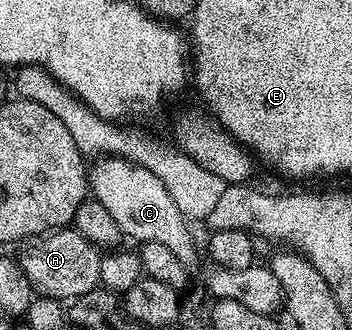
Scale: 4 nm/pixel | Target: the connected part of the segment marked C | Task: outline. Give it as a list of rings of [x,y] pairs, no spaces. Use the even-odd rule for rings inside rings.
[[[101,157],[94,163],[97,164],[94,167],[92,164],[88,168],[89,191],[92,198],[97,199],[99,205],[103,205],[103,209],[107,209],[107,213],[111,213],[115,225],[119,225],[122,236],[126,240],[137,239],[138,244],[167,245],[167,249],[171,249],[171,253],[175,253],[175,257],[179,257],[179,261],[183,261],[186,265],[193,265],[197,259],[197,251],[193,248],[193,235],[189,232],[190,224],[185,216],[179,213],[179,205],[175,205],[175,201],[171,201],[171,193],[167,193],[167,185],[163,185],[163,181],[159,177],[155,177],[155,173],[151,173],[146,167],[141,167],[137,163],[132,163],[130,159]]]

